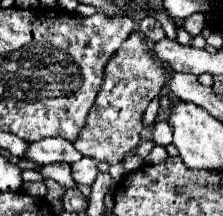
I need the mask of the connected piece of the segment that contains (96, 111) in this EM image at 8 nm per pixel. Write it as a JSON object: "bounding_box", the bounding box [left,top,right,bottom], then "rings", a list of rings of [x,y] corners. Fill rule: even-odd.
{"bounding_box":[74,33,170,165],"rings":[[[132,33],[106,63],[102,89],[98,91],[98,97],[88,113],[84,129],[74,141],[76,149],[86,157],[94,157],[110,165],[130,155],[140,143],[140,131],[144,129],[142,115],[148,103],[156,95],[160,95],[168,79],[170,79],[170,71],[166,69],[164,63],[160,63],[154,57],[150,43],[140,33]]]}

